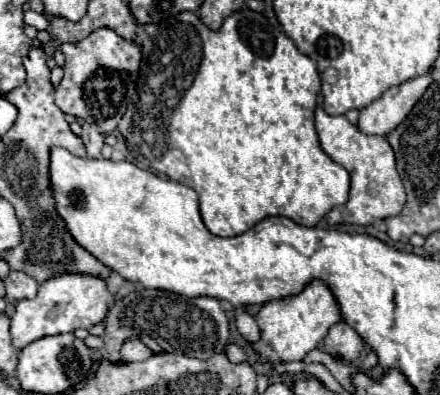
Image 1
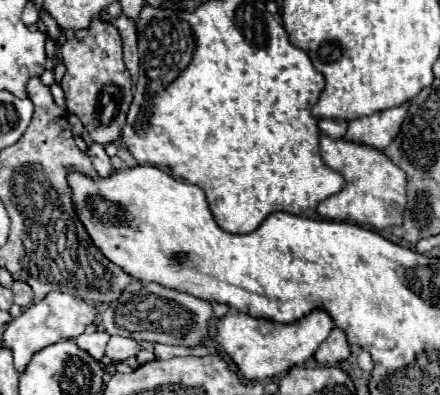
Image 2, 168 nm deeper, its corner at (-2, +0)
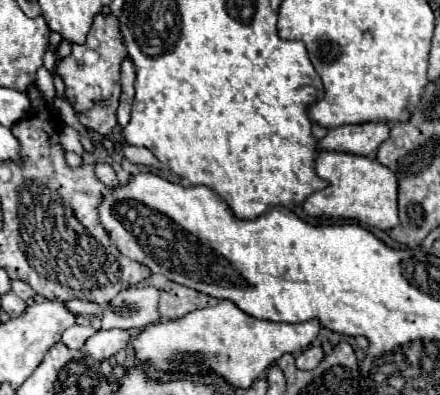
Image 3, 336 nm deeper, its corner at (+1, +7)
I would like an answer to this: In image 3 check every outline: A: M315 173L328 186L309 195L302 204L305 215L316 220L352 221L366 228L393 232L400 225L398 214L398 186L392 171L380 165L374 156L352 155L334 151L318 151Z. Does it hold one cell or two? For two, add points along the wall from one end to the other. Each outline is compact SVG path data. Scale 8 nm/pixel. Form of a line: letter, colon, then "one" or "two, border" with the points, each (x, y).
A: one

